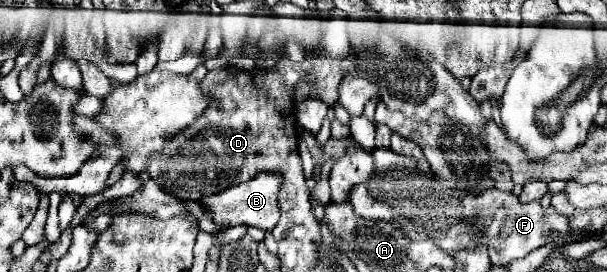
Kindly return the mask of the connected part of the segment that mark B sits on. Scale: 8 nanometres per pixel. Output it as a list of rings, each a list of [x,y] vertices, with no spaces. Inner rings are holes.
[[[263,171],[263,173],[257,173],[251,181],[231,185],[231,187],[227,187],[221,193],[203,197],[201,201],[213,211],[213,221],[219,227],[227,229],[227,227],[233,227],[233,225],[251,225],[251,227],[259,227],[259,229],[271,231],[277,225],[279,213],[281,213],[279,203],[277,203],[277,193],[279,193],[281,185],[283,185],[281,173]]]

